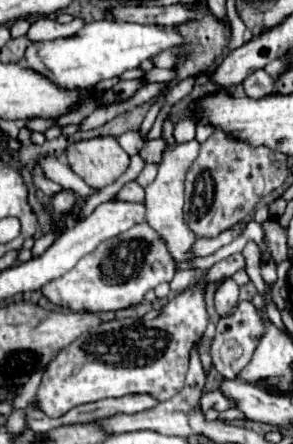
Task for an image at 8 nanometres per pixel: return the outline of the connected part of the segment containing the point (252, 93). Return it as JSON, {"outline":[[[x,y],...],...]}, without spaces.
{"outline":[[[258,69],[258,71],[254,71],[254,75],[248,75],[242,81],[242,87],[248,97],[262,99],[262,97],[274,93],[274,77],[270,77],[264,69]]]}

